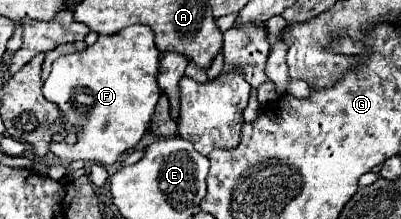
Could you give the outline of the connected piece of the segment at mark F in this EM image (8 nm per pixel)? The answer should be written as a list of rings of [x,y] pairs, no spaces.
[[[130,25],[114,35],[100,35],[98,41],[72,55],[64,55],[52,63],[50,77],[44,81],[44,97],[58,105],[62,117],[80,129],[78,143],[74,145],[52,145],[50,151],[58,155],[60,165],[66,167],[66,175],[72,173],[70,163],[74,161],[92,161],[98,165],[112,165],[116,163],[126,151],[134,149],[136,143],[142,139],[146,129],[150,127],[150,119],[154,107],[160,97],[160,89],[156,89],[156,75],[160,67],[160,53],[154,45],[154,33],[146,25]]]

